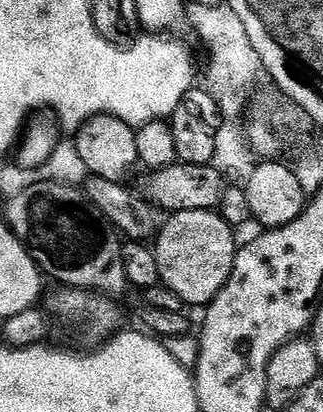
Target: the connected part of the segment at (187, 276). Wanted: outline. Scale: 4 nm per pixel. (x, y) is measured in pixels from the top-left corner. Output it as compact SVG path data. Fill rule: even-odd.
M205 209L169 214L152 245L156 267L160 267L161 284L171 289L183 306L209 305L232 275L240 248L239 242L234 242L234 233L235 230L218 211Z

